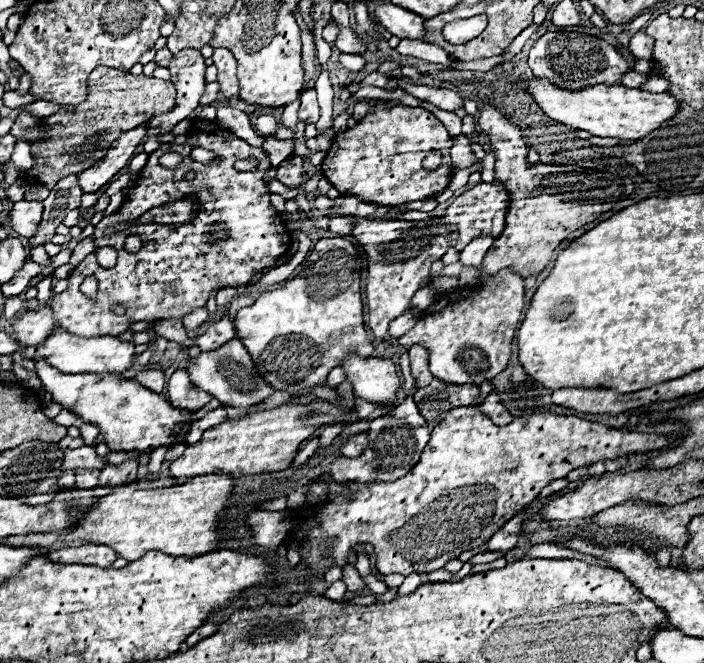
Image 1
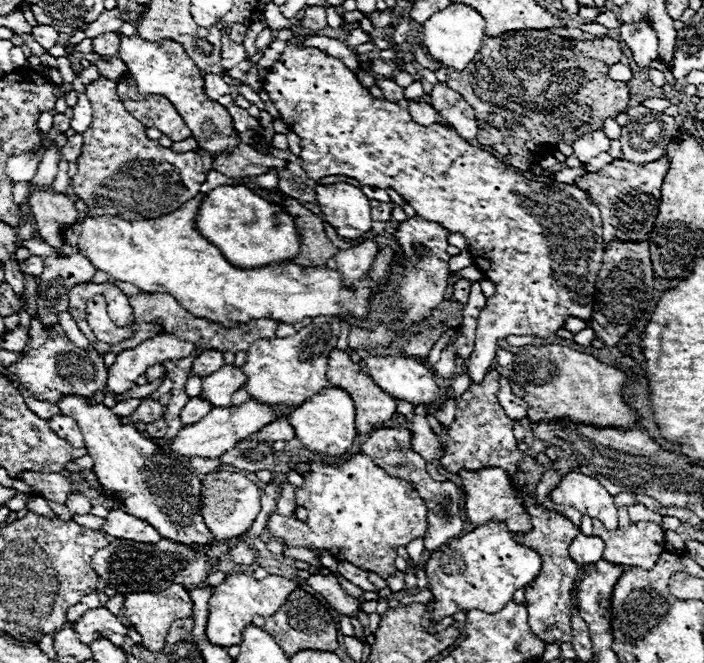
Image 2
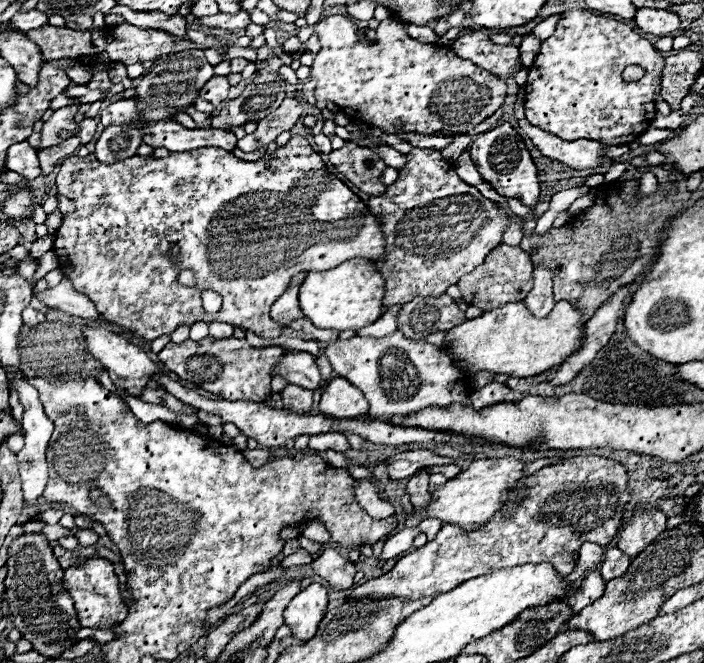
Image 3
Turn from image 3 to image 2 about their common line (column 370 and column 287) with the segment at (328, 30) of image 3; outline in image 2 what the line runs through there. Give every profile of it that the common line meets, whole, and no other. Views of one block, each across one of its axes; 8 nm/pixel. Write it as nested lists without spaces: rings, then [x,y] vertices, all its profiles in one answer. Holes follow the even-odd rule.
[[[288,44],[284,54],[280,56],[278,62],[274,62],[272,68],[268,68],[266,76],[264,76],[264,90],[268,92],[274,108],[280,112],[280,118],[284,124],[288,124],[288,128],[300,136],[300,166],[304,168],[304,172],[308,174],[308,178],[312,178],[314,182],[318,182],[320,178],[326,176],[348,176],[354,180],[360,180],[360,184],[370,186],[370,188],[382,188],[382,190],[396,190],[414,210],[420,218],[426,218],[428,222],[436,222],[440,226],[444,226],[448,232],[456,232],[462,234],[468,242],[468,250],[470,256],[474,260],[474,264],[478,266],[478,270],[494,284],[496,294],[492,298],[488,298],[486,308],[480,312],[478,318],[478,328],[476,328],[476,342],[474,342],[474,352],[470,356],[470,364],[468,364],[468,372],[472,382],[480,382],[484,378],[484,374],[490,370],[492,362],[494,362],[494,352],[496,352],[496,340],[504,338],[506,334],[516,334],[516,336],[536,336],[536,338],[548,338],[550,334],[554,334],[558,328],[564,328],[564,320],[568,316],[576,316],[582,320],[588,320],[592,316],[592,294],[596,292],[594,282],[596,276],[600,272],[602,266],[602,254],[604,254],[604,246],[602,246],[602,234],[600,234],[600,226],[602,226],[602,218],[600,218],[600,210],[596,208],[596,204],[592,202],[592,198],[580,190],[574,184],[554,184],[548,186],[544,182],[534,182],[524,178],[522,174],[518,174],[516,170],[510,170],[504,162],[500,162],[494,154],[476,148],[472,144],[468,144],[452,126],[446,124],[430,124],[430,126],[420,126],[412,120],[410,112],[408,112],[408,100],[398,100],[398,102],[390,102],[386,98],[374,98],[368,88],[364,88],[360,84],[360,80],[356,78],[356,74],[344,66],[344,62],[340,62],[338,58],[332,58],[328,54],[324,54],[318,48],[300,48],[296,44]]]

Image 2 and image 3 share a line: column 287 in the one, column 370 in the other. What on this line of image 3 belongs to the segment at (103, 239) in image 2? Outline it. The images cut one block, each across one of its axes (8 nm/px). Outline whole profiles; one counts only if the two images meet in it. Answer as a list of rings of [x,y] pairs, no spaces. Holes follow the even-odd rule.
[[[346,260],[326,272],[310,272],[300,286],[300,308],[316,328],[358,330],[376,322],[382,314],[384,278],[370,260]]]

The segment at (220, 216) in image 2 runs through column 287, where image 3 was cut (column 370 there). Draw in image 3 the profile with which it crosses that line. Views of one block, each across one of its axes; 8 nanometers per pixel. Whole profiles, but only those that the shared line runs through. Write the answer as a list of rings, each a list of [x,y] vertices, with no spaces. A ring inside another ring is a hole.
[[[300,134],[292,136],[292,140],[286,146],[280,146],[274,152],[268,168],[266,168],[264,160],[244,162],[244,160],[236,158],[232,152],[226,152],[226,150],[214,148],[214,146],[200,148],[198,152],[196,150],[192,150],[192,152],[172,152],[168,158],[162,158],[162,160],[158,160],[154,156],[138,156],[136,154],[132,158],[126,158],[124,162],[114,162],[114,164],[102,164],[102,162],[96,160],[94,154],[90,154],[86,158],[70,156],[60,164],[58,194],[74,200],[74,204],[76,204],[76,212],[72,216],[62,218],[62,224],[60,224],[56,240],[54,240],[54,252],[56,252],[58,262],[60,262],[60,270],[64,272],[64,276],[68,276],[74,282],[78,292],[86,294],[96,304],[96,310],[104,316],[104,320],[114,322],[122,328],[128,328],[130,332],[134,332],[134,334],[138,334],[146,340],[170,336],[178,326],[192,326],[196,322],[226,322],[226,324],[250,330],[250,332],[264,336],[264,338],[276,338],[276,336],[280,336],[282,326],[270,318],[270,306],[286,290],[286,284],[290,282],[290,278],[296,272],[302,272],[302,270],[324,272],[324,270],[330,270],[330,268],[334,268],[334,266],[338,266],[346,260],[352,260],[352,258],[366,258],[366,260],[376,262],[376,260],[384,260],[384,256],[386,256],[386,240],[384,240],[384,234],[380,230],[376,216],[366,210],[368,206],[344,182],[340,182],[334,174],[328,172],[320,154],[316,154],[314,148],[310,146],[310,142]],[[172,244],[178,244],[178,248],[180,248],[180,254],[182,254],[180,262],[172,262],[168,258],[168,248]],[[186,268],[194,272],[194,276],[198,280],[196,286],[180,286],[178,284],[178,274]],[[202,290],[214,290],[224,298],[224,304],[216,314],[204,312],[202,298],[200,298]]]

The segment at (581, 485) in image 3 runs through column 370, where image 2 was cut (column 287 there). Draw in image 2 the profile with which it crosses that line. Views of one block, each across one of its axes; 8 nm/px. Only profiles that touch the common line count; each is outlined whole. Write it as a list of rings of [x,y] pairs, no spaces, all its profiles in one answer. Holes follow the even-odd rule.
[[[242,572],[228,574],[228,578],[220,586],[216,586],[214,594],[210,596],[210,614],[208,614],[208,626],[206,626],[206,634],[210,642],[218,646],[240,644],[244,626],[252,624],[256,616],[268,616],[280,610],[288,594],[296,588],[298,588],[298,582],[286,580],[276,574],[268,574],[264,580],[256,580],[254,576],[248,576]]]

